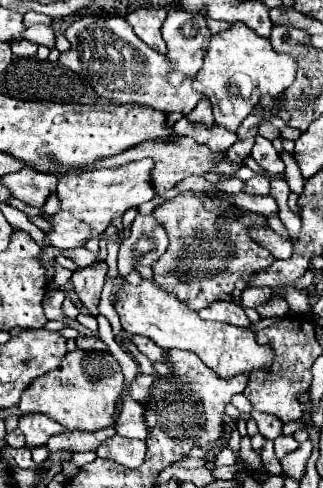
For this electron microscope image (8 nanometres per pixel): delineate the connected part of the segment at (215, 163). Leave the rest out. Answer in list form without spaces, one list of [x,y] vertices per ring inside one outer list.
[[[179,137],[177,143],[157,143],[157,141],[145,141],[139,143],[137,147],[131,147],[119,155],[111,155],[109,159],[99,159],[97,163],[93,163],[89,169],[103,169],[103,167],[121,167],[127,165],[131,161],[139,161],[139,159],[153,159],[153,175],[151,175],[151,185],[155,187],[157,193],[163,193],[171,187],[175,187],[179,181],[183,181],[185,177],[191,175],[207,175],[207,173],[223,173],[223,175],[233,175],[239,165],[237,163],[225,163],[219,157],[223,157],[223,153],[211,153],[207,147],[201,147],[199,143],[195,143],[189,137]]]

